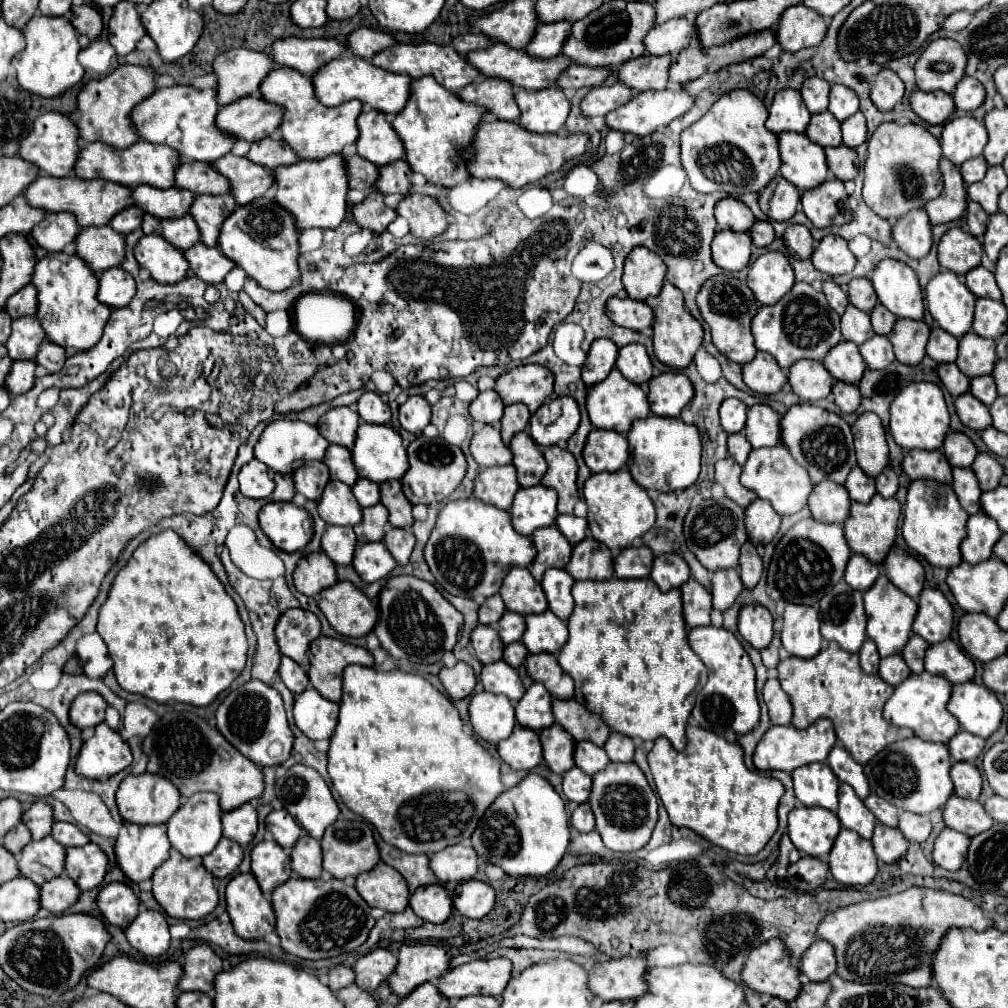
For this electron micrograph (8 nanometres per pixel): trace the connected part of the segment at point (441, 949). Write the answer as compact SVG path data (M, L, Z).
M402 945L398 965L390 975L390 989L406 997L426 981L438 981L450 967L452 947L444 945Z

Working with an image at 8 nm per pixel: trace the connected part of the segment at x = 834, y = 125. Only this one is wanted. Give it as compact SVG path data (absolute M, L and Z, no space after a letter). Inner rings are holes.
M830 111L812 115L810 125L806 127L806 135L808 135L814 143L818 143L818 145L822 145L822 147L842 145L840 121L838 121Z

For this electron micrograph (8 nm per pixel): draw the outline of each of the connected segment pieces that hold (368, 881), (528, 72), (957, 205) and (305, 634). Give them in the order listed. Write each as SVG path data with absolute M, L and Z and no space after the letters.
M386 863L356 877L356 891L370 907L382 907L390 913L400 913L408 905L408 885L404 877Z
M500 41L492 43L488 49L468 53L468 61L476 65L476 69L480 69L480 73L486 77L500 77L500 79L510 81L514 87L526 87L526 89L546 89L546 87L556 85L558 75L572 65L568 57L564 55L558 55L552 59L538 59L538 57L528 55L524 49L512 49Z
M942 157L940 171L944 177L944 191L938 199L928 201L928 205L924 207L932 225L956 221L966 211L966 187L958 167L952 165L952 161L948 161L946 157Z
M288 609L276 621L276 643L280 653L294 659L300 667L308 667L306 651L310 641L320 635L320 621L304 609Z

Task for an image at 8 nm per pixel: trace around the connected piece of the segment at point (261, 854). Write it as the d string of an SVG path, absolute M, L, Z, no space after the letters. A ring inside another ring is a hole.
M260 841L252 849L252 875L266 897L290 879L290 855L276 841Z

